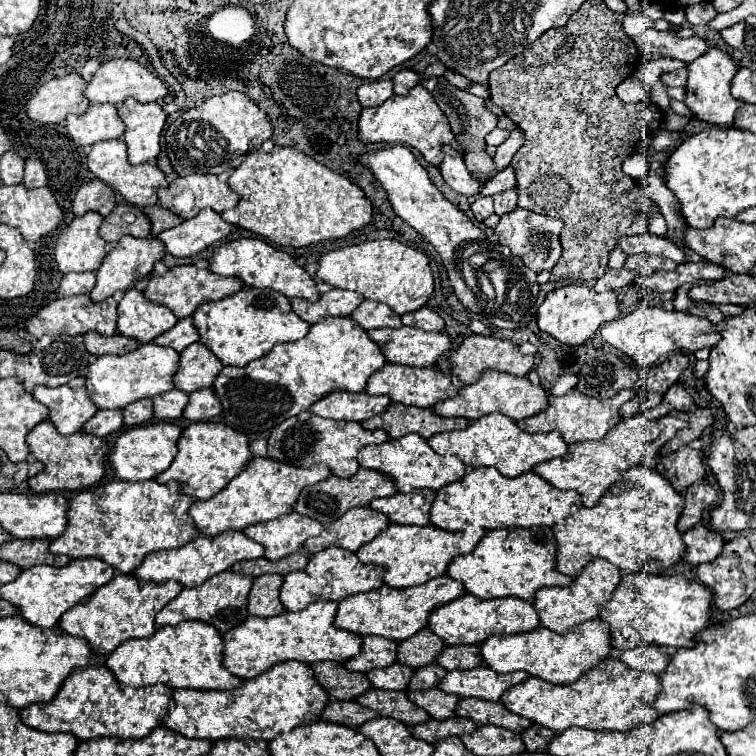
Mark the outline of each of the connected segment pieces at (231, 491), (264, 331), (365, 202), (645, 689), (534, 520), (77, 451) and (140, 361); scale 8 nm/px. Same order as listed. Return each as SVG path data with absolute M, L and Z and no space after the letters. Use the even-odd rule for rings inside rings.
M252 458L250 464L240 474L236 474L224 490L220 490L210 500L204 500L204 502L196 500L188 508L188 514L192 516L196 528L204 536L218 536L226 530L244 530L250 524L268 522L268 520L284 516L288 510L292 510L304 486L316 484L328 476L330 476L328 466L296 468L296 466L280 464L272 458Z
M244 286L240 292L216 302L204 302L192 314L200 342L224 364L246 366L272 350L276 342L292 342L304 338L310 324L292 312L290 300L274 290L258 290Z
M274 146L270 152L264 150L250 150L242 164L230 174L228 186L240 196L236 208L222 212L222 218L230 224L246 228L278 246L310 246L322 240L336 240L344 238L356 228L362 228L372 218L372 202L364 196L364 192L354 186L348 178L332 172L330 168L314 162L310 156L296 148L282 148Z
M606 658L574 684L554 686L536 676L508 688L502 694L502 704L514 714L522 714L532 722L546 726L554 732L562 732L570 726L588 730L630 730L642 722L652 722L658 718L658 712L650 706L656 700L660 690L660 680L656 674L632 670L624 666L618 658Z
M472 468L462 480L436 490L436 498L430 508L430 522L448 532L472 532L484 528L485 535L492 528L554 526L558 520L568 518L580 508L582 502L578 492L558 490L534 472L506 478L494 468Z
M44 420L26 434L26 444L30 448L30 454L44 464L44 472L28 480L32 492L66 492L66 490L78 492L78 490L92 488L104 476L106 454L110 448L98 436L84 434L84 432L62 436L52 426L52 422Z
M156 344L138 346L136 350L124 356L98 356L96 362L88 364L88 372L86 372L88 398L92 398L92 402L100 410L124 408L126 404L136 400L154 398L156 394L172 390L176 364L178 364L178 352Z

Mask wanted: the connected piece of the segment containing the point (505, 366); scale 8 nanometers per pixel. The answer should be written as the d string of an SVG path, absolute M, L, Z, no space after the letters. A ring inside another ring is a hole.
M470 334L450 354L450 370L460 378L462 384L476 382L484 370L498 370L498 372L508 372L514 376L526 376L532 368L534 368L534 356L522 354L516 344L512 344L510 340L500 340L494 334L490 334L490 336Z

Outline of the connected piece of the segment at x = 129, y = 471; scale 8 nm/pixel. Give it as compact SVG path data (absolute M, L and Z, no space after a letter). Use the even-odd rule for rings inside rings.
M150 422L150 424L130 428L124 434L120 434L108 454L108 460L110 460L110 466L116 478L132 480L132 482L156 478L160 472L164 472L172 464L172 458L176 456L176 442L180 434L182 434L182 428L170 422Z

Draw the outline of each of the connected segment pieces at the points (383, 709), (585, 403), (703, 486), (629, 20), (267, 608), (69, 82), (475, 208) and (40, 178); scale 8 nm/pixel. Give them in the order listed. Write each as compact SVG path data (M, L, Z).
M372 688L364 696L360 696L358 702L362 706L368 706L370 710L376 710L380 716L396 718L406 726L422 724L430 718L428 712L416 706L414 702L410 702L404 692L388 692L388 690L384 692L384 690Z
M570 390L564 396L550 396L548 406L540 412L534 414L530 418L524 418L520 422L516 422L524 432L532 434L532 432L552 432L558 430L564 438L566 444L570 442L580 442L580 440L602 440L604 434L614 428L622 418L618 414L618 408L628 402L630 398L634 398L636 392L634 390L620 390L616 396L602 400L602 398L592 398L592 396L584 396L578 390Z
M696 482L682 496L684 496L684 510L682 510L680 520L678 520L678 530L686 532L688 528L692 528L702 518L702 512L706 508L714 506L718 494L706 482Z
M638 13L625 16L622 21L622 27L628 36L635 38L647 29L653 28L654 21L648 18L644 13Z
M280 574L258 576L248 594L248 612L252 616L268 616L268 618L282 614L284 608L278 598L280 584L282 584Z
M68 74L62 78L54 78L38 88L38 92L26 102L26 114L30 120L38 124L60 124L68 114L84 114L88 110L90 102L84 98L86 82L78 74Z
M480 196L474 204L472 204L472 214L476 222L484 222L490 214L492 214L492 198L490 196Z
M26 160L22 184L28 188L40 188L40 186L46 186L46 182L48 182L46 170L44 170L42 162L40 160Z

